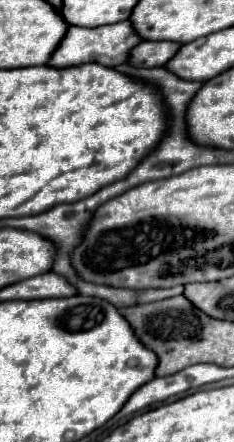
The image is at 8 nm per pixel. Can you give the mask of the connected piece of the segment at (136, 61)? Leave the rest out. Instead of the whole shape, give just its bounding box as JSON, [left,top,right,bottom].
[129,41,179,67]

